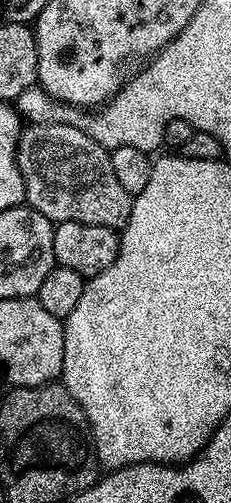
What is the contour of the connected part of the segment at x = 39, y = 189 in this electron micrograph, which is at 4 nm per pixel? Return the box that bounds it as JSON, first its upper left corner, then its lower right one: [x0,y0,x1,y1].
[16,124,133,228]

